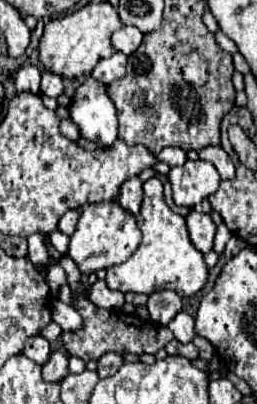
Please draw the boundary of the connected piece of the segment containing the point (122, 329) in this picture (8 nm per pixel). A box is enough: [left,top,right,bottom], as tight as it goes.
[62,296,174,362]

